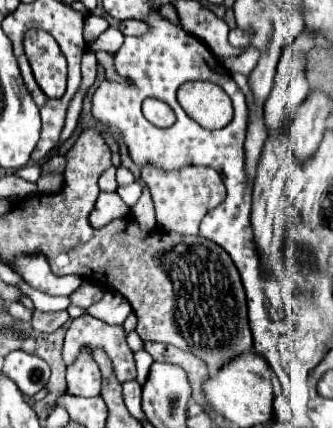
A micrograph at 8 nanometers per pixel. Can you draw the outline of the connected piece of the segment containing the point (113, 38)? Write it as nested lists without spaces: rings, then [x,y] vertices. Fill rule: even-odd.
[[[109,27],[105,33],[99,35],[99,41],[93,41],[93,45],[89,45],[93,51],[109,51],[109,53],[115,53],[119,47],[123,45],[123,33],[119,29],[113,29]]]

